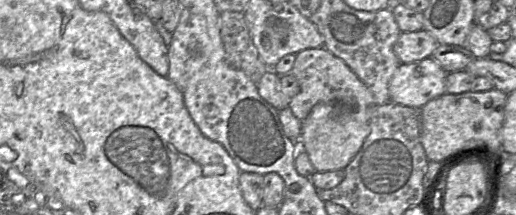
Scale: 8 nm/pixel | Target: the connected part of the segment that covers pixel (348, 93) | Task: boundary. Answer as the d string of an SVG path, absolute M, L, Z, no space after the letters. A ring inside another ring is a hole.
M324 47L305 49L295 55L290 74L297 80L300 91L290 99L288 108L297 119L303 121L316 104L326 103L353 110L369 122L369 109L376 105L372 93L342 59Z

